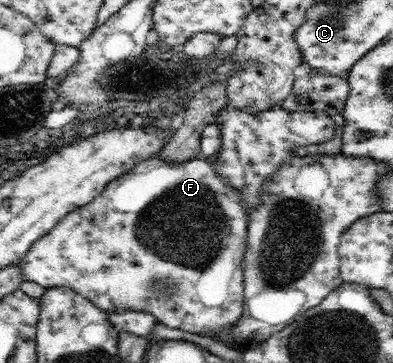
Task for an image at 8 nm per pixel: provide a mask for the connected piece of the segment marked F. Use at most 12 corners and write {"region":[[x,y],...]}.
{"region":[[152,155],[34,242],[23,280],[232,347],[248,214]]}

